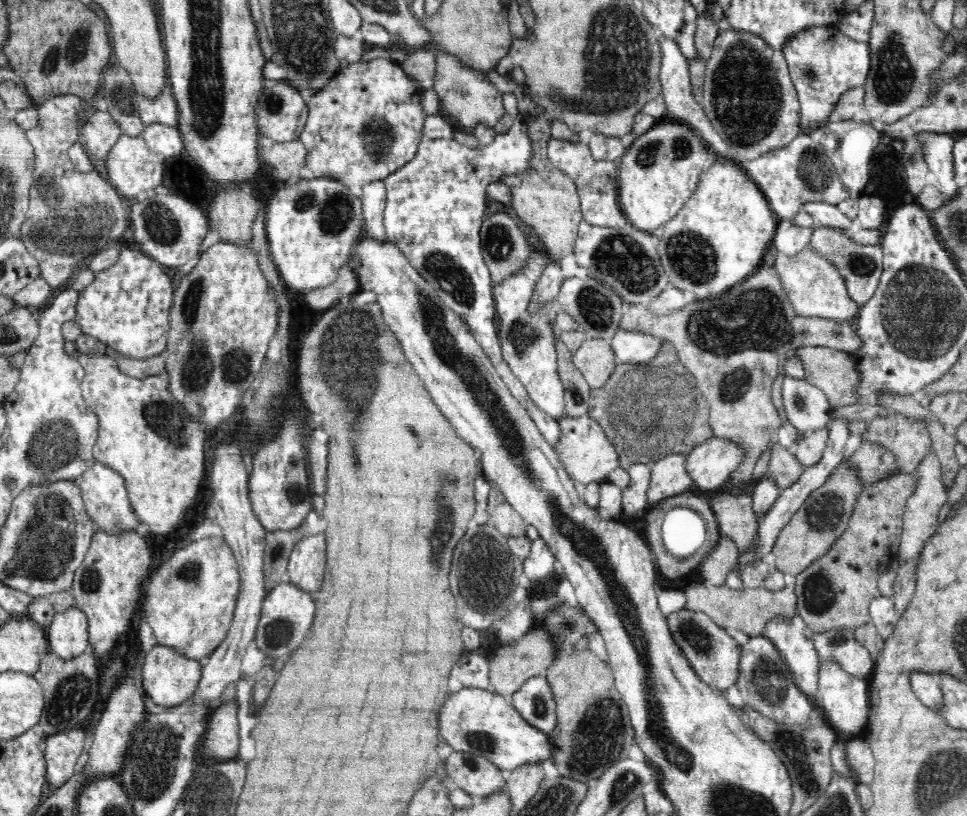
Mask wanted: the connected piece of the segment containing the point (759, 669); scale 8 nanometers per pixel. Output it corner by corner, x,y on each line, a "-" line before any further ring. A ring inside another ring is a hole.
761,635
751,637
746,644
740,644
740,649
742,654
740,654
739,676
735,686
743,699
744,706
752,707
780,724
806,725
815,720
810,698
796,687
789,666
770,639

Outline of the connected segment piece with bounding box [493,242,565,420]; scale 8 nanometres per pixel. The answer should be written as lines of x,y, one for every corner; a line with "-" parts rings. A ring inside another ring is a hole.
537,242
532,244
532,252
527,258
527,263
493,286
496,314
500,320
497,335
503,359
516,378
525,386
528,397
549,418
558,420
565,416
565,394
564,385
558,374
558,357
556,357
556,343
554,343
556,337
552,331
556,313
552,312
552,304
549,300
540,304
535,311
531,313
528,311
528,304
538,278
542,276
544,268
553,261
548,258
547,252
540,244

